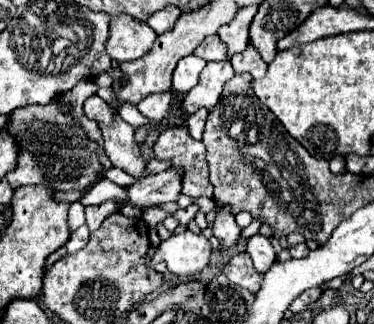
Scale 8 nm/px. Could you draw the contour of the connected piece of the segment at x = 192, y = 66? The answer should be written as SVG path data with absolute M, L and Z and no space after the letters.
M188 55L184 57L176 69L174 69L174 79L172 79L172 89L178 91L178 93L188 93L196 83L198 83L198 77L204 69L206 61L196 57L196 55Z

